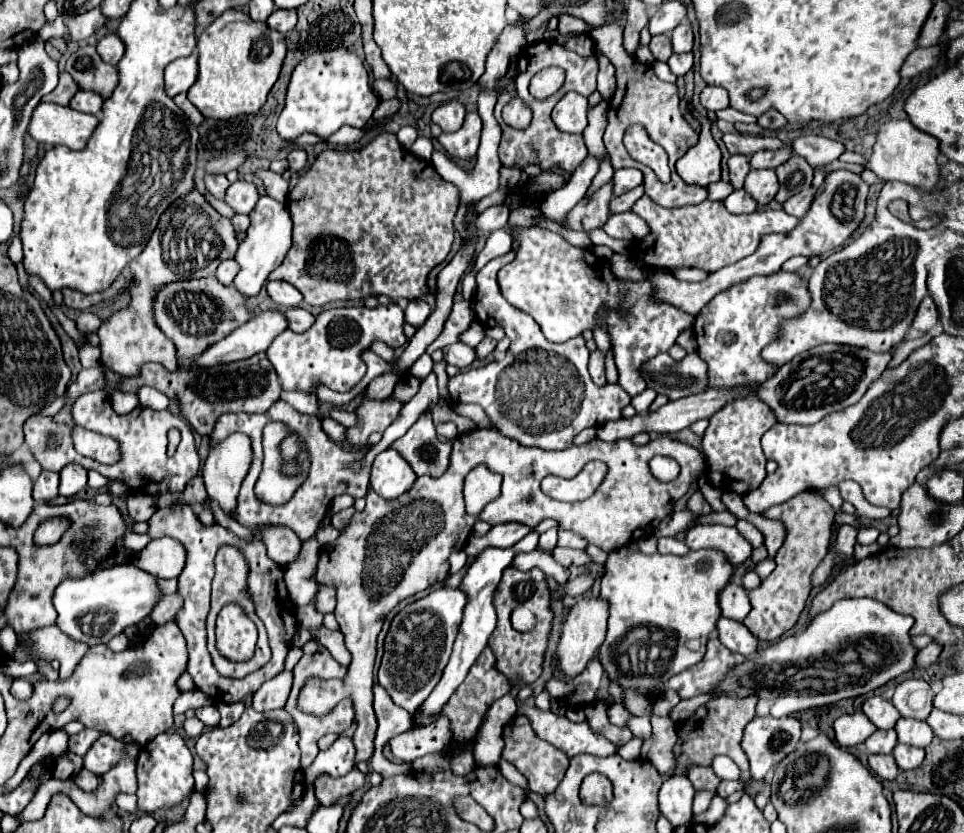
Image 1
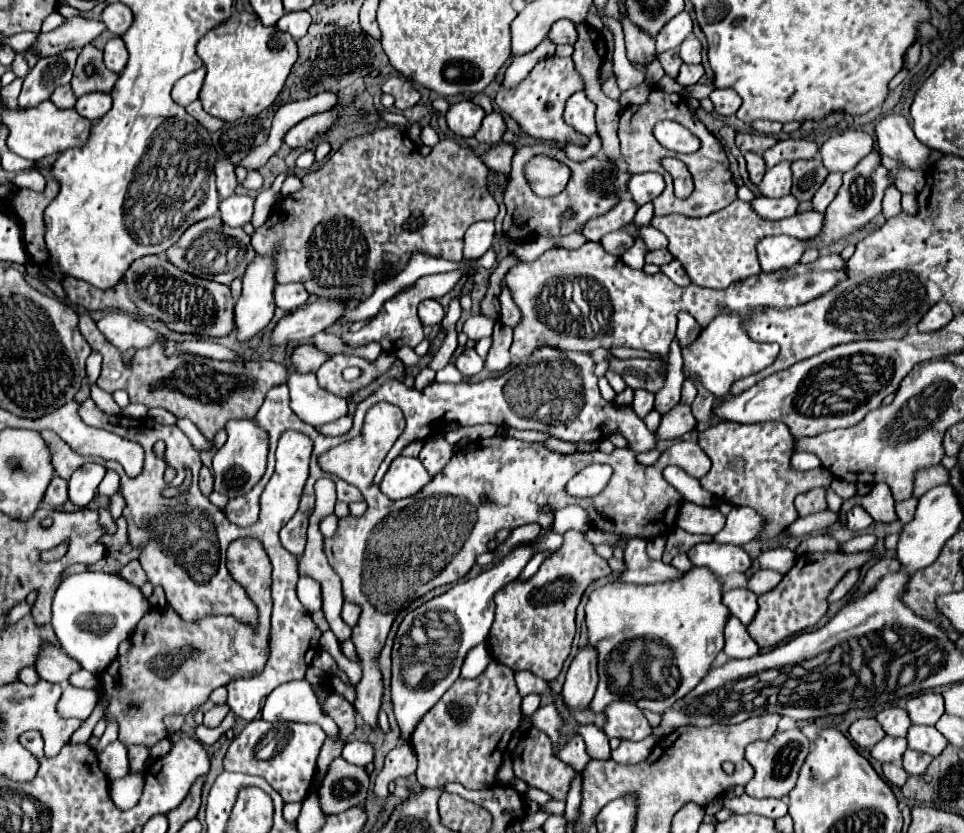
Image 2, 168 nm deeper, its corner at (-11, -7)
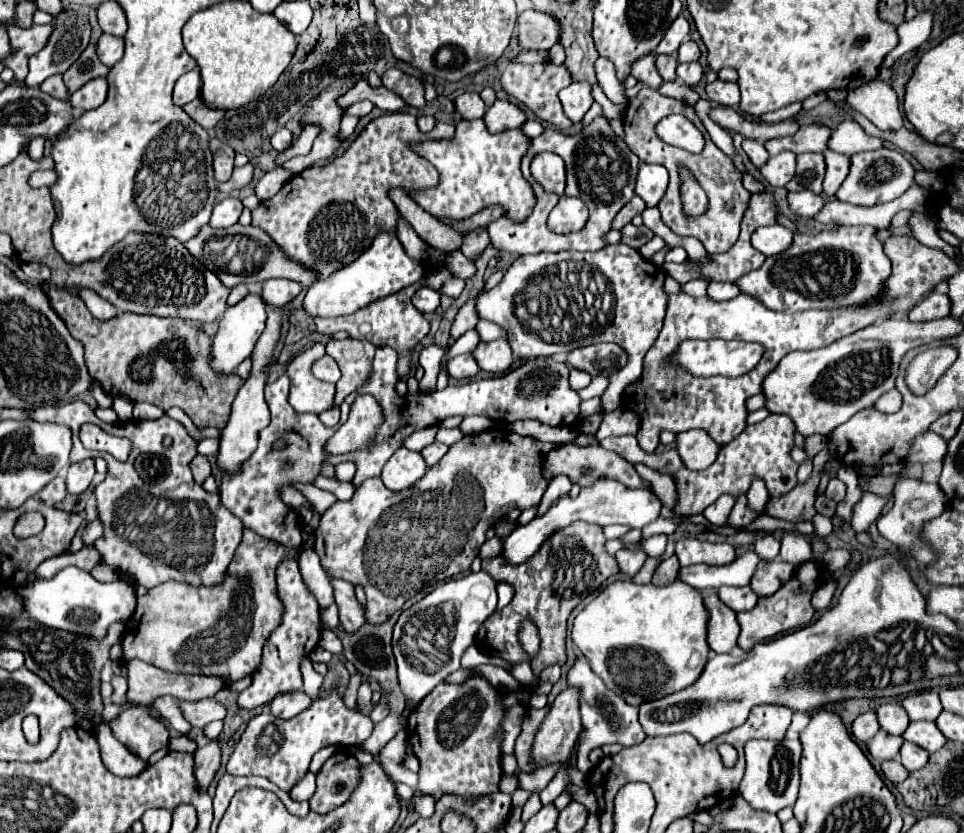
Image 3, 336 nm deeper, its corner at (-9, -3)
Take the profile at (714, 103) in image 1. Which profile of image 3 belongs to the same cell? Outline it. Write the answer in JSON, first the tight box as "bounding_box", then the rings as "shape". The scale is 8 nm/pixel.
{"bounding_box":[706,81,740,107],"shape":[[[712,81],[706,85],[706,95],[710,101],[726,107],[736,107],[740,103],[740,91],[738,83],[728,83],[728,81]]]}

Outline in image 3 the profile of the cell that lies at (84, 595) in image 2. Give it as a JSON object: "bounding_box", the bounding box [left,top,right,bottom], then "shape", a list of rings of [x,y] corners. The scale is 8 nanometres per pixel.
{"bounding_box":[18,567,136,639],"shape":[[[66,567],[52,579],[34,579],[32,583],[18,589],[18,597],[22,599],[24,613],[30,619],[54,629],[100,635],[100,639],[106,635],[108,625],[128,619],[136,607],[134,587],[124,581],[100,583],[88,571],[78,567]]]}

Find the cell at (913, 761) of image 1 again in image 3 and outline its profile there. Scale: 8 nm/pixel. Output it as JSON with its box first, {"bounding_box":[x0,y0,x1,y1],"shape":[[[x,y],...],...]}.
{"bounding_box":[900,741,928,771],"shape":[[[904,741],[900,749],[900,761],[908,771],[918,771],[928,763],[928,751],[910,741]]]}

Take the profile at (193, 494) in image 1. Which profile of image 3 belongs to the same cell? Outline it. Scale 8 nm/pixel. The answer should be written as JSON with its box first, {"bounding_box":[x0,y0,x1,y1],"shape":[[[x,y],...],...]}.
{"bounding_box":[190,455,210,483],"shape":[[[196,455],[196,457],[190,461],[190,469],[192,469],[192,473],[194,473],[194,481],[196,481],[196,483],[202,483],[202,481],[210,475],[210,461],[208,461],[208,457]]]}

